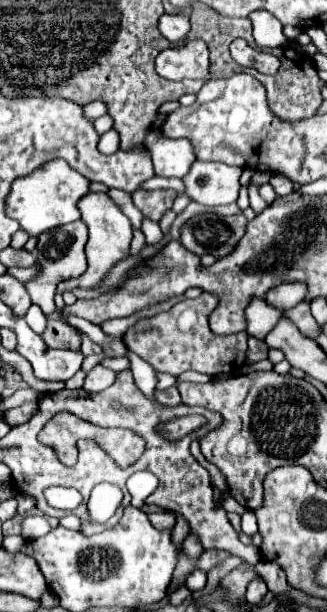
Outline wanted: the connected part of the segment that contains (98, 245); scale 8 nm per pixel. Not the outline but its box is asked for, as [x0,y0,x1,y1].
[58,192,132,292]

